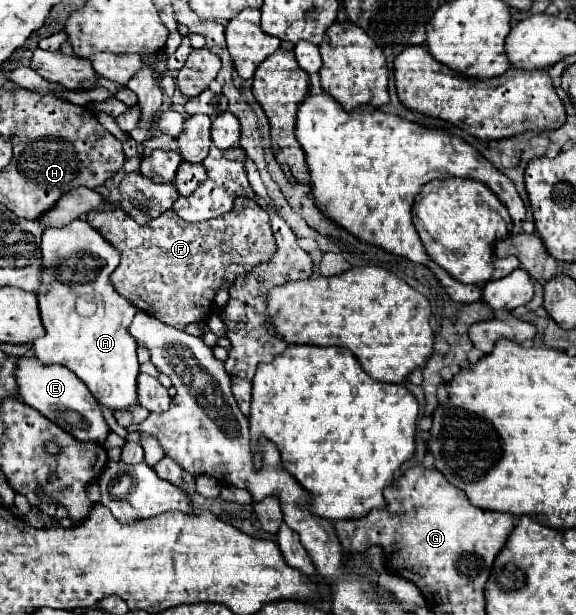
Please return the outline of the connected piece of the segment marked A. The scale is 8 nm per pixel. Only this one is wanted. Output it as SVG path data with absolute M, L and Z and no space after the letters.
M73 220L65 228L47 228L43 230L41 240L41 286L37 290L41 320L45 326L45 336L37 338L33 348L35 356L45 364L61 364L75 372L97 398L99 404L111 410L123 410L137 404L137 342L129 334L129 324L137 308L111 284L111 272L119 266L121 252L111 246L89 222Z

